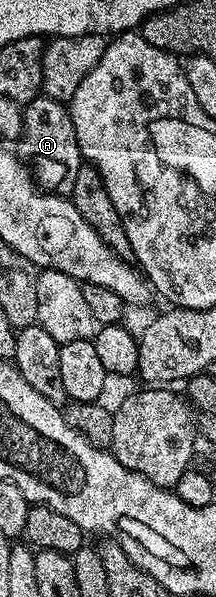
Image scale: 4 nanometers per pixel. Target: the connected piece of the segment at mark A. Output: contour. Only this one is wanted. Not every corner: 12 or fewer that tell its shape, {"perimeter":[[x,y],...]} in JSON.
{"perimeter":[[23,106],[18,157],[43,166],[40,190],[70,196],[85,164],[71,111]]}

